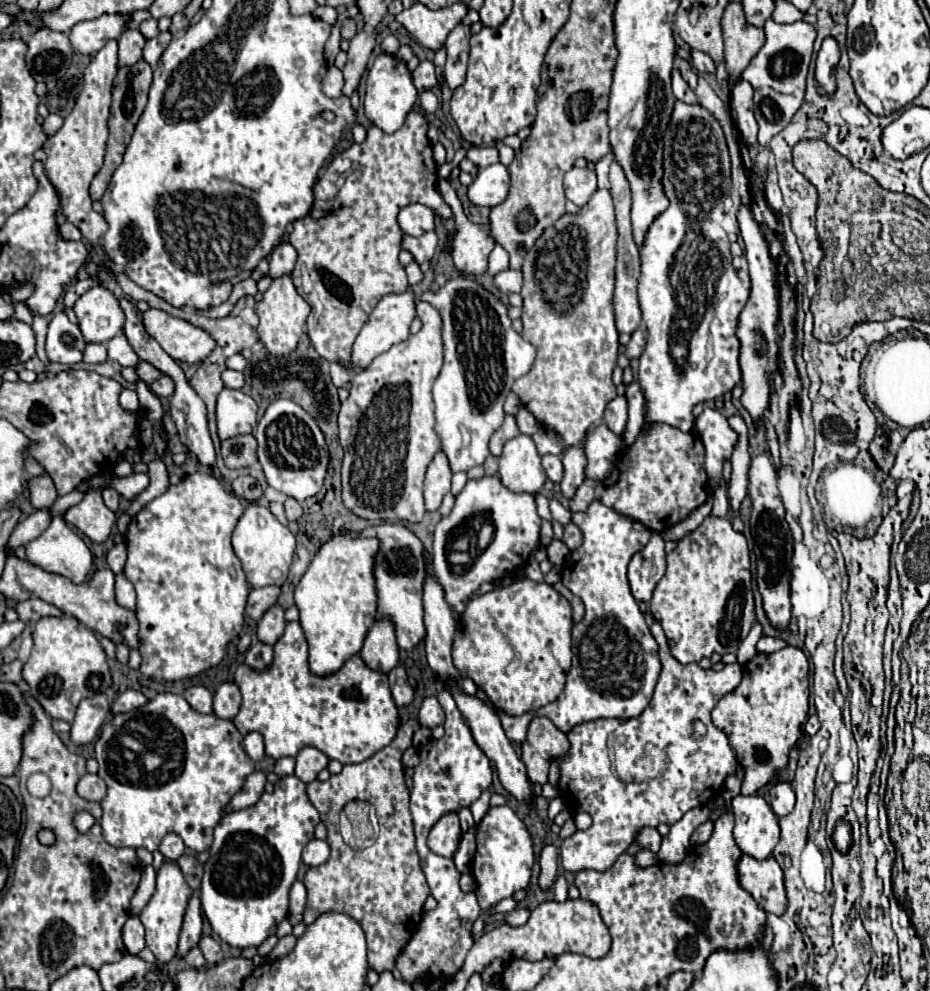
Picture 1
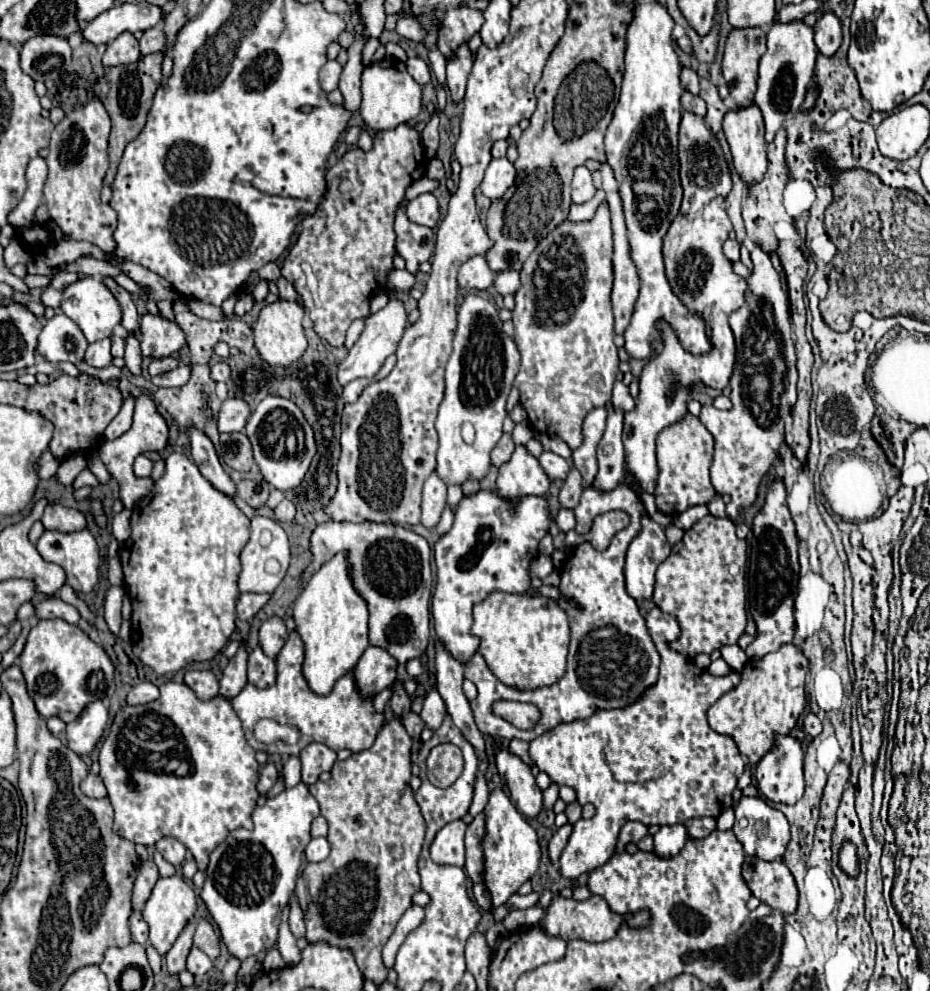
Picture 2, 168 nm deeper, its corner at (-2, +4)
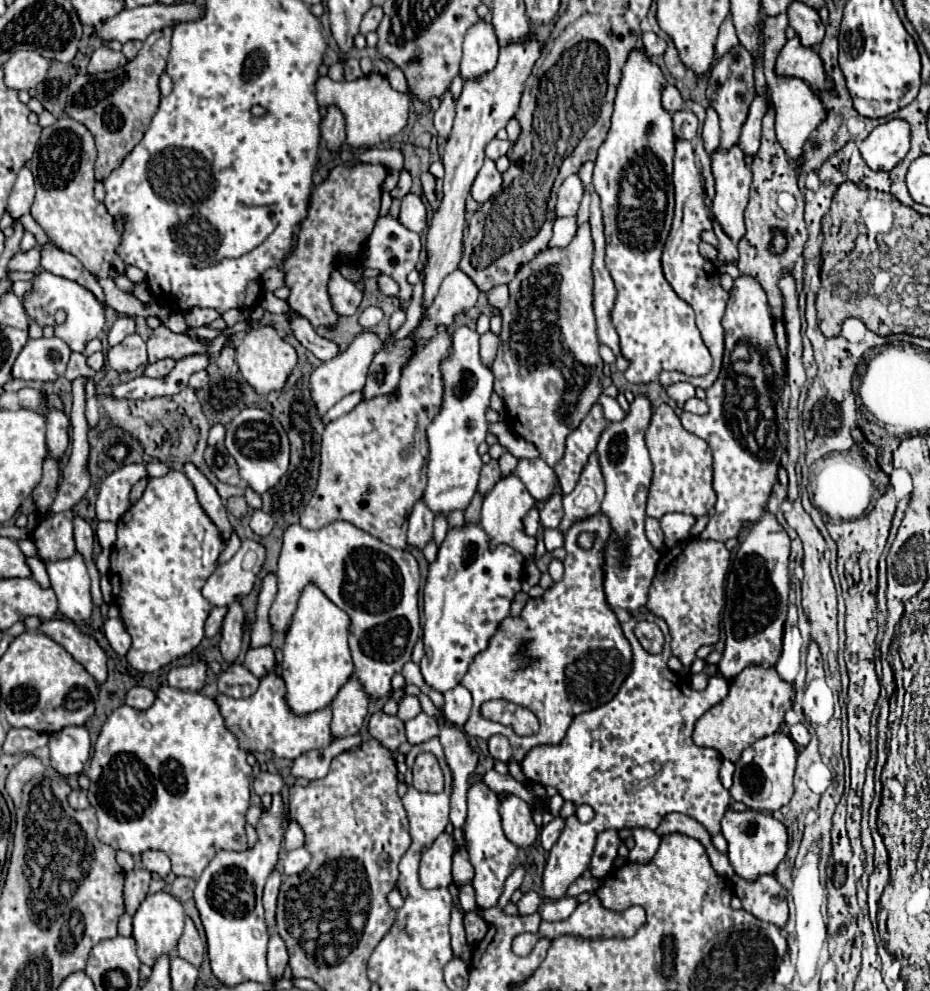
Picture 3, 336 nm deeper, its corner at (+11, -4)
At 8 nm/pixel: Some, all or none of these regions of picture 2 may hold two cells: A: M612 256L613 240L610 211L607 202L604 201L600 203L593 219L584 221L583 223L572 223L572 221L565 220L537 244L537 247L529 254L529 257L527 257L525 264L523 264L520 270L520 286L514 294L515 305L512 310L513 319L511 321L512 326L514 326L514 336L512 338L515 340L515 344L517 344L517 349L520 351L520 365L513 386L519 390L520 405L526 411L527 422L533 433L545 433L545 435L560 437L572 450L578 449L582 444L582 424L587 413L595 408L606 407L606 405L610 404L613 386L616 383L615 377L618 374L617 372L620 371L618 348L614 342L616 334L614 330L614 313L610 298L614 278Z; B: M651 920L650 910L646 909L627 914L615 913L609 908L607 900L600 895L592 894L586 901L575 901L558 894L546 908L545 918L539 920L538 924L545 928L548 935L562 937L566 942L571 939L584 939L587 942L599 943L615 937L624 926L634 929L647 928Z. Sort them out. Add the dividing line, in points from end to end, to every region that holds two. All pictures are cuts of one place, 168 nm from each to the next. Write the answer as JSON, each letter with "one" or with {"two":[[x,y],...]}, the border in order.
{"A":"one","B":"one"}

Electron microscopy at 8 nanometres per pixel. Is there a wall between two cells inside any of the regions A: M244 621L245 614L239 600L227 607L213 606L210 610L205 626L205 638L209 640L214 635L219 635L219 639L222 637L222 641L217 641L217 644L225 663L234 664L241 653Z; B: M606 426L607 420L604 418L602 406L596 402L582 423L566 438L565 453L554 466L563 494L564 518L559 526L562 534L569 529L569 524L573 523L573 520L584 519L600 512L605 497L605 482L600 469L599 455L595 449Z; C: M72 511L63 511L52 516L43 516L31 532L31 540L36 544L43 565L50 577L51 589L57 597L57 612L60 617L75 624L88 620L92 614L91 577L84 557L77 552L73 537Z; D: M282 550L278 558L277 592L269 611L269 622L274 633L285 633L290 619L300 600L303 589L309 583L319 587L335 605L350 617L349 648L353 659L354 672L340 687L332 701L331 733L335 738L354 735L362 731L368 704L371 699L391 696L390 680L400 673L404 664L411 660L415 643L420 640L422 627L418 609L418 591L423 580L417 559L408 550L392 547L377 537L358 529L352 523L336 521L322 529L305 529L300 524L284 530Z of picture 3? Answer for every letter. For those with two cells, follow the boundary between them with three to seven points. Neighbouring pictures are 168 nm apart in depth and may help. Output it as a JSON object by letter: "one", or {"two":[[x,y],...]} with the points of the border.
{"A":{"two":[[228,606],[223,621],[219,635]]},"B":{"two":[[595,450],[587,457],[583,464],[573,489],[563,495]]},"C":{"two":[[76,552],[68,558],[43,561]]},"D":{"two":[[353,674],[362,686],[371,698]]}}

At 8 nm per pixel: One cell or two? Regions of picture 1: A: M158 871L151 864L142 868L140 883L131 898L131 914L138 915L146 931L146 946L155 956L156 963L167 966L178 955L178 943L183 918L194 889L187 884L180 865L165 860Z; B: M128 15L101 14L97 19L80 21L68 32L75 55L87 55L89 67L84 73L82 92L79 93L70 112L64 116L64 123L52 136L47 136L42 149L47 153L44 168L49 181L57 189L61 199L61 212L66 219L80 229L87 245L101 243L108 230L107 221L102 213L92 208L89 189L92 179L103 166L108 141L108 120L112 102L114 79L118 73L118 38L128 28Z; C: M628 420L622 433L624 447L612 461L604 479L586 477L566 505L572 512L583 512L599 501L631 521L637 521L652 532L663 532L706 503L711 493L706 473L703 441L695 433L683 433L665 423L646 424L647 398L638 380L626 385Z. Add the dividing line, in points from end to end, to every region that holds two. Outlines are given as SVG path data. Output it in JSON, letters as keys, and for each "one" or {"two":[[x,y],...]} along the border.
{"A":{"two":[[156,871],[155,888],[138,915]]},"B":{"two":[[117,39],[111,38],[97,52],[88,57]]},"C":{"two":[[645,423],[634,440],[629,445],[624,446]]}}

